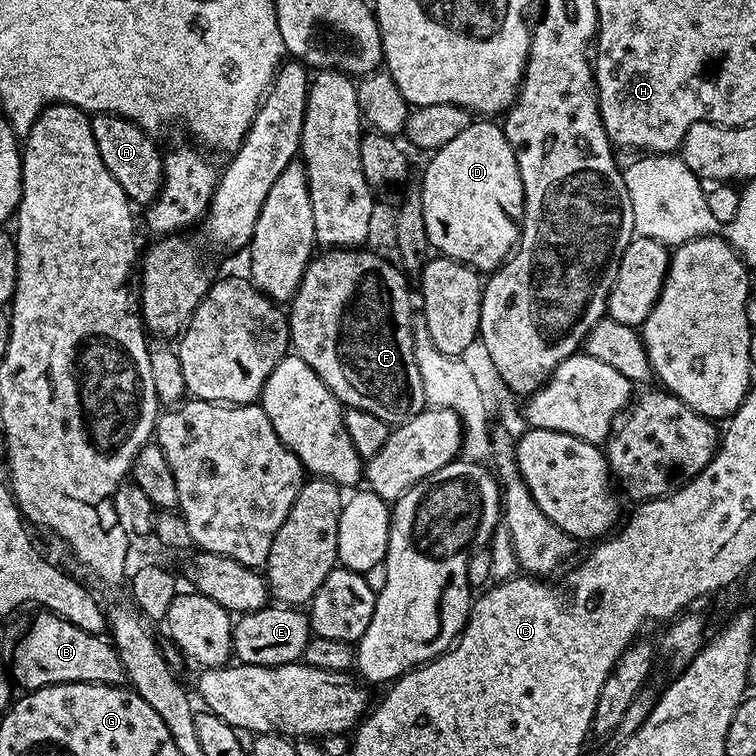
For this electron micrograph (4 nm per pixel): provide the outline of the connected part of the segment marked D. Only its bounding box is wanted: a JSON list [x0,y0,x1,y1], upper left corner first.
[422,118,524,274]

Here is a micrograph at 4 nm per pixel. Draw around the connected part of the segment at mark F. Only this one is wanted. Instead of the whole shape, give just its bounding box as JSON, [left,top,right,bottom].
[286,248,426,426]

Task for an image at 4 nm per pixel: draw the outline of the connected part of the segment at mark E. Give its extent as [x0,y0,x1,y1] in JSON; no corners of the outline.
[232,606,312,668]

